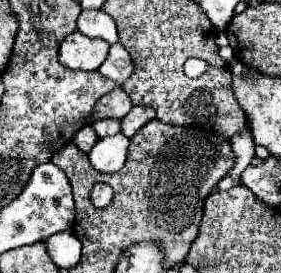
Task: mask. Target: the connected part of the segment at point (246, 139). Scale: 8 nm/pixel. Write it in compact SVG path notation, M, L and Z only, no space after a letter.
M246 129L246 131L242 131L242 133L238 133L236 137L232 137L232 151L234 151L234 157L236 157L236 161L234 161L234 167L230 169L230 177L232 177L232 181L240 181L240 175L242 175L242 171L250 165L250 161L254 159L254 141L252 141L252 133L250 133L250 129Z

